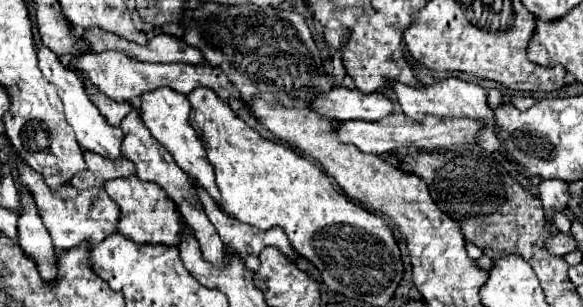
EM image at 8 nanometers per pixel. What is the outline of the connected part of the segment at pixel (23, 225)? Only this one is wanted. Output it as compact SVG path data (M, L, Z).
M27 188L21 190L21 198L23 198L23 212L19 216L19 244L21 248L37 262L39 272L45 280L53 280L55 278L55 248L51 244L51 236L45 230L41 216L33 204L31 194L27 192Z

